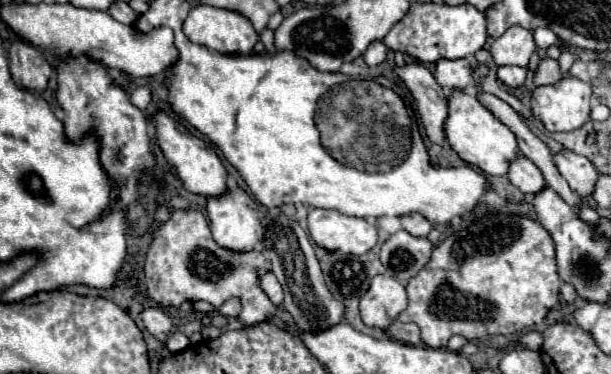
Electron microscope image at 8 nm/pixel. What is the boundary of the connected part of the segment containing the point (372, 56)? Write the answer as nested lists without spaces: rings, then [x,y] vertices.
[[[375,41],[375,43],[371,43],[369,47],[367,47],[367,51],[365,51],[365,63],[367,65],[379,65],[379,63],[383,63],[385,61],[385,53],[387,53],[387,47],[381,43],[381,41]]]

